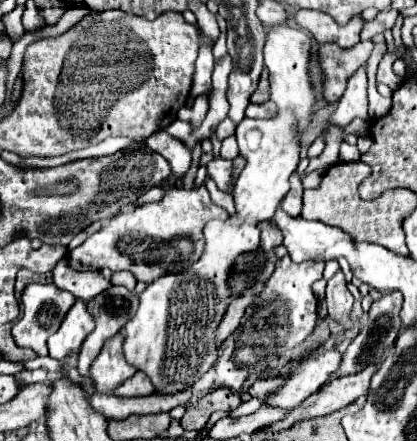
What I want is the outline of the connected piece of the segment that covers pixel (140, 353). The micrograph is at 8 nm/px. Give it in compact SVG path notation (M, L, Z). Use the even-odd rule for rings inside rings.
M284 24L268 32L264 64L270 72L270 100L278 110L272 118L242 120L236 128L240 156L246 160L234 184L236 216L224 222L210 220L204 228L206 250L202 258L184 272L166 274L148 284L140 294L134 318L124 326L124 356L132 366L148 374L156 392L170 394L192 386L216 360L218 346L214 342L214 328L230 304L230 290L226 286L228 272L238 254L258 248L260 230L256 224L272 218L290 188L288 178L300 162L300 140L312 120L316 100L310 80L310 46L312 38L302 28Z

